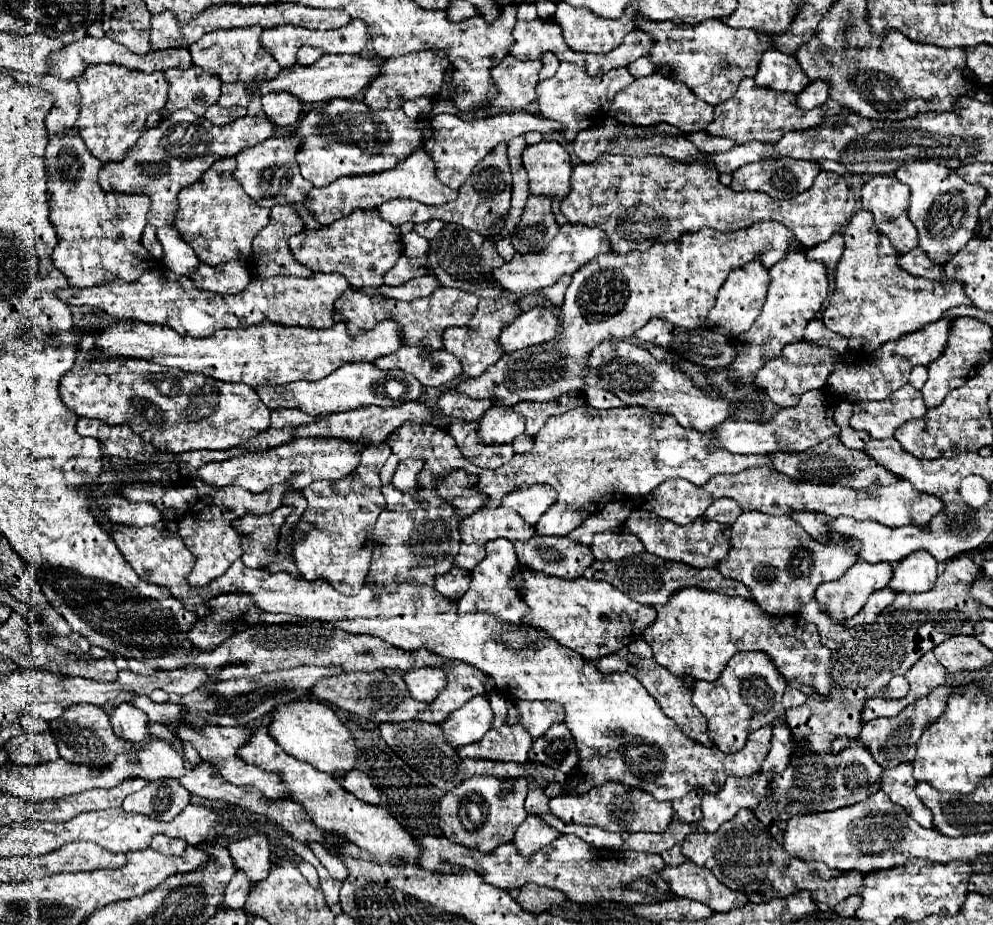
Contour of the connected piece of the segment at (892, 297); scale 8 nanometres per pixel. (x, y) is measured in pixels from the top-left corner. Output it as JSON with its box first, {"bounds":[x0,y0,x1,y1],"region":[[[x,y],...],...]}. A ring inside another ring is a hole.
{"bounds":[822,209,972,355],"region":[[[858,209],[850,217],[848,225],[844,227],[844,253],[836,265],[836,289],[830,297],[830,303],[826,305],[822,321],[828,329],[848,337],[852,343],[852,349],[856,347],[856,343],[860,343],[860,353],[864,353],[864,355],[874,353],[880,345],[884,345],[888,341],[896,341],[912,331],[918,331],[926,323],[942,319],[942,313],[952,307],[972,305],[972,301],[966,297],[964,285],[960,281],[930,281],[930,279],[914,277],[898,265],[900,255],[902,253],[892,247],[888,237],[876,229],[874,217],[870,211]]]}

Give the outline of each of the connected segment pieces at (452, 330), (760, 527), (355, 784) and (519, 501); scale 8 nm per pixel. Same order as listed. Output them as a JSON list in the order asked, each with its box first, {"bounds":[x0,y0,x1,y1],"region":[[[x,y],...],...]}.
[{"bounds":[444,297,522,377],"region":[[[506,297],[500,299],[480,299],[476,315],[462,327],[448,327],[444,331],[444,347],[450,347],[450,353],[454,353],[460,363],[462,363],[462,371],[466,377],[478,377],[480,373],[486,371],[486,367],[494,365],[504,351],[498,351],[498,337],[502,333],[502,329],[514,321],[518,315],[522,313],[518,301],[510,301]]]},{"bounds":[718,513,860,613],"region":[[[742,513],[736,519],[736,523],[730,527],[730,551],[726,559],[720,561],[718,571],[726,579],[742,581],[756,597],[762,611],[798,613],[802,605],[814,599],[814,591],[820,583],[840,579],[848,571],[848,567],[858,561],[858,551],[860,551],[860,543],[842,535],[832,535],[828,543],[820,543],[812,539],[798,521],[792,521],[792,517],[768,517],[764,513]]]},{"bounds":[342,771,380,805],"region":[[[350,771],[344,781],[342,781],[342,787],[356,795],[360,801],[364,803],[370,803],[370,805],[378,805],[380,803],[380,795],[378,791],[372,787],[372,781],[366,777],[364,771]]]},{"bounds":[502,485,558,525],"region":[[[534,485],[534,487],[518,489],[518,491],[510,493],[508,497],[504,497],[502,505],[516,509],[518,515],[528,525],[536,525],[540,521],[540,517],[548,511],[548,507],[556,503],[556,499],[558,499],[558,495],[556,495],[556,491],[552,487]]]}]

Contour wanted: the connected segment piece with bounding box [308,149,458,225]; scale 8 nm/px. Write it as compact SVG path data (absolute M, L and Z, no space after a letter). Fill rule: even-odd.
M424 149L412 153L408 161L396 165L396 169L388 171L386 175L376 175L376 177L342 177L342 181L334 181L328 189L314 189L308 197L310 209L314 217L326 225L332 223L334 219L342 219L344 215L352 213L354 209L374 209L376 205L382 205L384 201L390 199L414 199L426 205L442 205L448 201L454 201L458 197L458 191L450 189L436 177L436 165Z

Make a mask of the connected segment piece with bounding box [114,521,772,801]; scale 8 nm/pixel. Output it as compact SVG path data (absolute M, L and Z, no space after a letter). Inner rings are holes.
M160 521L144 529L118 527L114 531L114 543L140 579L170 589L172 597L184 603L196 605L206 603L218 595L244 591L252 595L264 611L290 613L308 621L318 619L324 623L334 623L346 633L374 635L404 651L428 649L444 659L458 659L474 665L476 669L496 679L500 691L512 693L516 699L556 701L564 705L566 725L574 735L580 763L570 775L568 789L559 783L551 783L550 787L545 788L544 792L550 797L563 793L586 793L606 781L618 781L646 789L660 801L680 799L692 789L718 793L730 775L756 775L770 749L772 727L764 727L752 733L752 737L748 737L748 745L744 745L744 749L738 753L726 755L716 747L704 747L686 737L630 673L612 673L608 677L600 677L600 673L596 673L596 669L592 669L592 665L588 665L588 661L584 661L578 653L564 649L562 645L544 637L544 631L534 627L524 627L520 633L530 633L532 639L542 637L534 643L536 647L514 651L502 643L502 637L512 631L510 625L500 625L500 621L496 621L496 617L490 613L466 613L460 617L456 605L444 601L436 589L428 589L426 585L400 585L398 593L384 593L380 587L372 589L372 585L364 585L358 595L348 597L334 591L328 583L308 583L304 579L288 577L288 573L270 575L264 573L264 569L250 569L238 559L230 565L224 577L212 581L212 585L206 585L204 589L190 589L186 583L186 573L192 569L194 557L180 541L174 521ZM640 743L642 755L624 755L628 747Z

